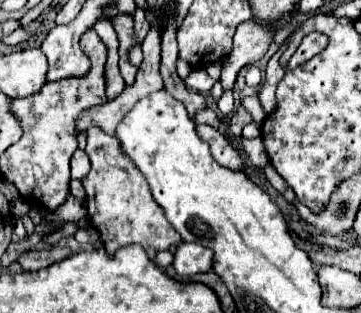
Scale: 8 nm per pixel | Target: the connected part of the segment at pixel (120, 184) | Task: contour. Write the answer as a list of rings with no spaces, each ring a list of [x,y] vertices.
[[[96,128],[86,130],[86,140],[86,154],[92,168],[82,178],[82,184],[86,190],[88,218],[92,220],[92,226],[100,232],[106,254],[114,256],[118,248],[140,244],[146,250],[148,258],[154,260],[156,252],[182,244],[180,234],[164,218],[160,206],[156,206],[148,184],[144,182],[144,178],[140,178],[136,166],[132,166],[132,162],[128,162],[128,158],[120,154],[120,142],[116,142],[114,136],[108,136]]]

